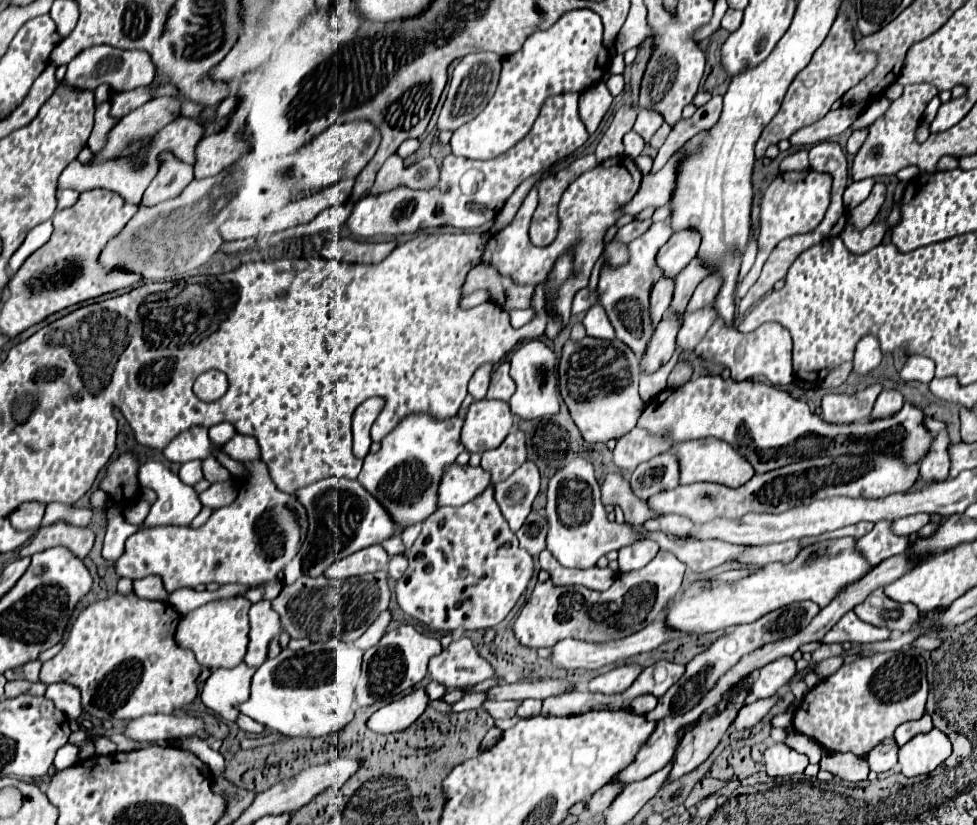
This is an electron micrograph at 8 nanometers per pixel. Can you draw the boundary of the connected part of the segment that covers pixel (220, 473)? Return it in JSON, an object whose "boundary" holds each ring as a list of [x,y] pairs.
{"boundary":[[[207,456],[201,466],[205,480],[209,480],[211,484],[213,482],[225,482],[225,480],[231,478],[229,472],[223,470],[223,466],[215,458],[211,458],[211,456]]]}

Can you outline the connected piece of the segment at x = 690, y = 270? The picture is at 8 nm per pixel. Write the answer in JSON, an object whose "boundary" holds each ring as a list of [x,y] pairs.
{"boundary":[[[693,258],[685,266],[685,270],[675,278],[675,294],[669,314],[683,314],[691,294],[695,292],[695,286],[699,286],[699,282],[707,276],[711,276],[711,270],[707,270],[707,266],[699,266],[699,258]]]}

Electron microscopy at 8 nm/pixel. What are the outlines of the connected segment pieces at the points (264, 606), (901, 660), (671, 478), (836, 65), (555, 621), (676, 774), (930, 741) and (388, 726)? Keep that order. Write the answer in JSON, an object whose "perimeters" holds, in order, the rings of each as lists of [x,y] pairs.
{"perimeters":[[[[261,600],[251,606],[249,613],[249,644],[245,664],[259,668],[267,658],[267,646],[273,636],[281,632],[279,616],[273,612],[269,600]]],[[[915,648],[857,658],[807,692],[795,710],[793,728],[829,752],[851,752],[865,758],[885,738],[893,738],[899,724],[919,720],[927,702],[925,660]]],[[[673,452],[655,456],[653,460],[641,464],[631,474],[633,492],[647,500],[657,492],[673,490],[679,486],[679,462]]],[[[839,14],[829,36],[825,42],[817,48],[813,54],[813,60],[795,76],[791,82],[783,102],[781,110],[775,114],[775,118],[765,126],[757,146],[755,146],[755,156],[757,160],[765,156],[767,146],[779,144],[781,140],[789,140],[797,130],[815,124],[821,120],[849,88],[857,86],[873,68],[877,66],[877,54],[873,52],[859,52],[855,50],[855,36],[853,36],[853,26],[849,24],[845,14]]],[[[659,550],[641,570],[619,574],[609,590],[597,592],[585,586],[555,586],[551,580],[537,582],[531,598],[515,622],[515,636],[523,646],[555,646],[565,638],[585,642],[607,642],[631,636],[651,624],[681,588],[685,564],[671,552]]],[[[749,692],[735,694],[735,698],[731,698],[731,706],[727,706],[727,710],[713,714],[711,718],[701,718],[701,722],[697,726],[693,726],[691,730],[685,732],[683,742],[677,746],[677,752],[673,758],[673,770],[669,774],[669,782],[689,774],[691,770],[695,770],[699,764],[703,764],[709,758],[709,754],[719,744],[721,736],[727,732],[727,728],[733,724],[739,710],[745,706],[747,696],[749,696]]],[[[933,728],[929,734],[919,734],[899,748],[901,774],[907,778],[933,772],[951,754],[949,738]]],[[[417,688],[411,694],[377,710],[369,718],[367,728],[371,728],[377,734],[391,734],[391,732],[405,730],[425,712],[427,704],[429,704],[429,696],[425,688]]]]}

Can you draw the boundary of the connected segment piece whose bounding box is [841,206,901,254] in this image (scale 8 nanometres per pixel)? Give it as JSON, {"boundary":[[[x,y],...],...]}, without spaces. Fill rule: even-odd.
{"boundary":[[[894,206],[887,218],[887,222],[881,222],[881,224],[869,224],[867,228],[863,230],[855,230],[855,226],[851,226],[849,222],[845,224],[843,232],[841,232],[841,240],[845,242],[847,250],[853,252],[853,254],[865,254],[869,252],[871,248],[879,246],[885,232],[889,228],[893,228],[901,218],[900,210],[897,206]]]}

